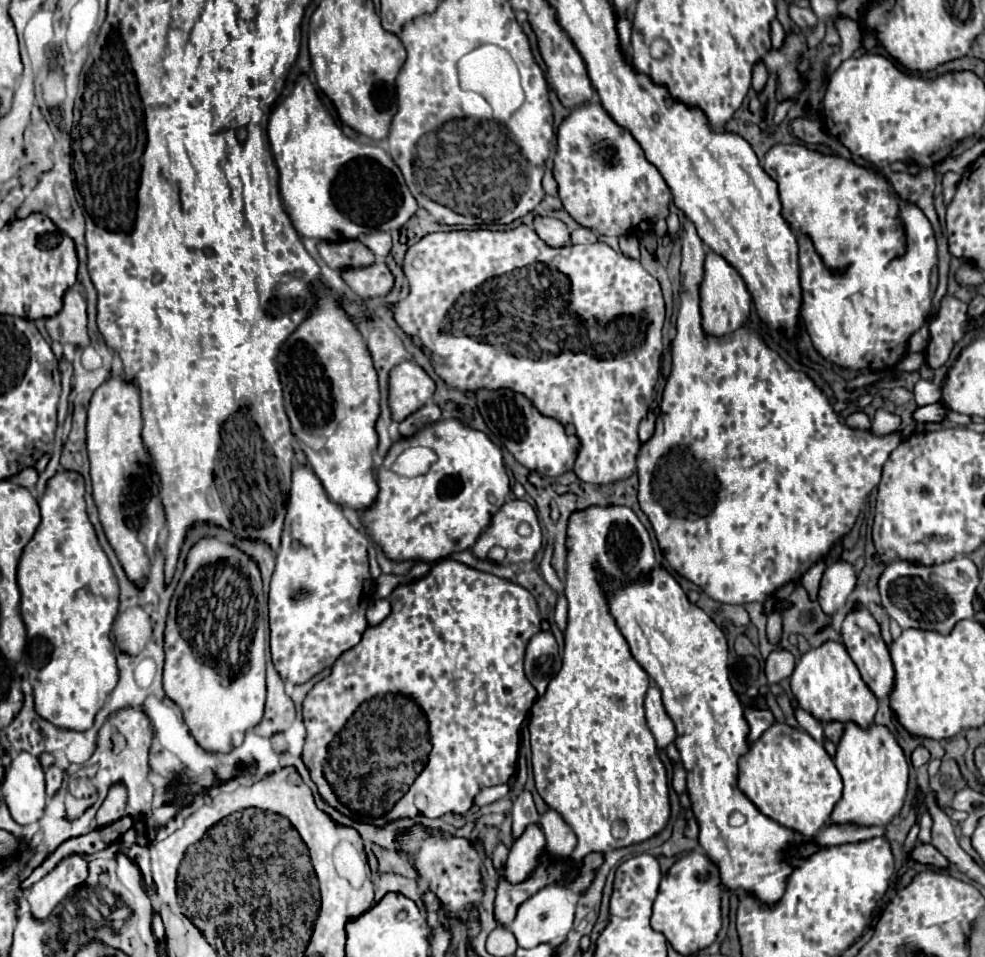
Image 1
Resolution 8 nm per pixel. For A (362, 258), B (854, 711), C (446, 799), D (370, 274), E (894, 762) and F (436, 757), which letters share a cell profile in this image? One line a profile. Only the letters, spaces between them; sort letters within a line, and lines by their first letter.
A
B
C F
D
E

